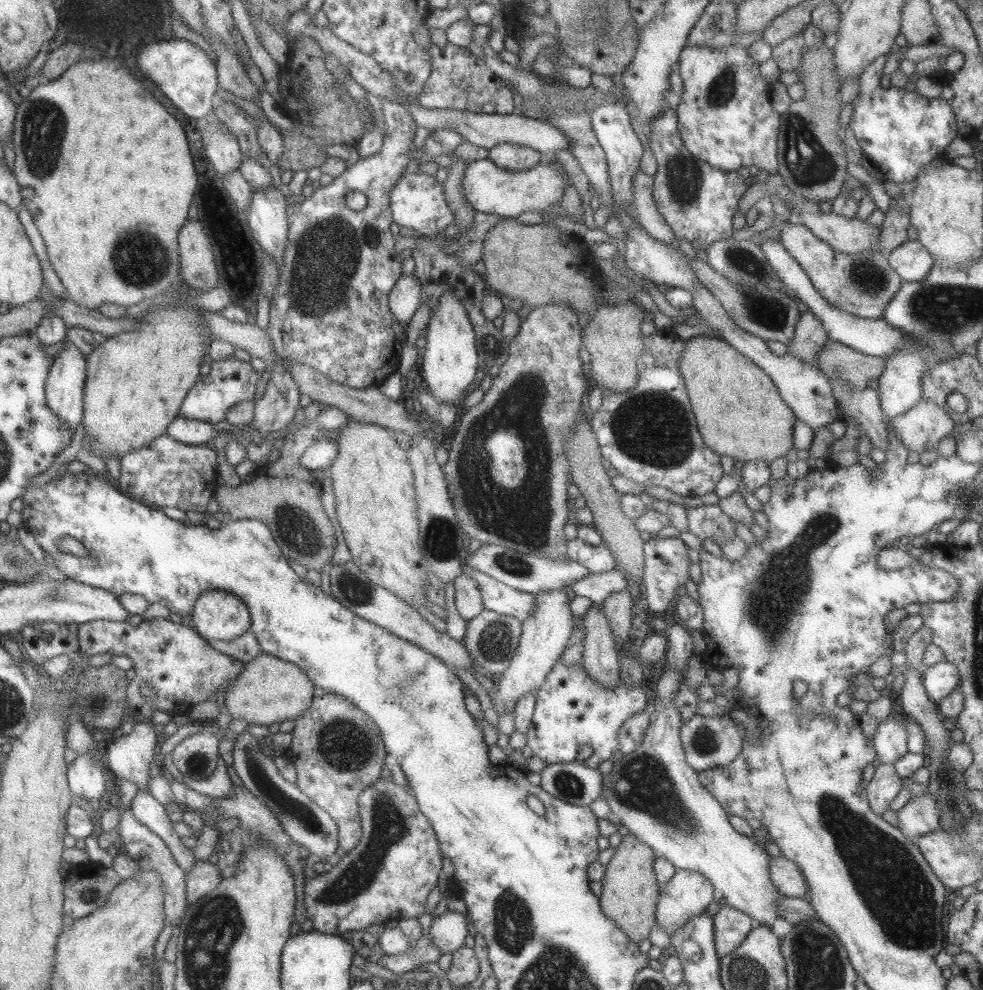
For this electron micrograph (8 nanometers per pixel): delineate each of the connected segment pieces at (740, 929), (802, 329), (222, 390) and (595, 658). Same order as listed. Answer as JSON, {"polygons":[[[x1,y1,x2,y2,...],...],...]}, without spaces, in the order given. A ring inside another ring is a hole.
{"polygons":[[[724,904,713,915,712,921,714,947,719,958,737,948,745,940,747,933,755,927,752,918]],[[803,311,797,320,794,337,786,347,787,353,804,363,816,366,816,356,827,341,826,331,815,318,815,314]],[[234,355,214,360,210,364,209,374,199,375,191,390,183,397,178,414,193,420,202,420,210,425,224,419,228,408,242,400,253,401,255,384,260,376,253,370,249,361,237,359]],[[591,603,582,618,582,628,584,628,584,639,582,640,582,665,585,672,605,688,612,689,614,682,619,679,618,665,618,645,613,631,607,622,602,605]]]}

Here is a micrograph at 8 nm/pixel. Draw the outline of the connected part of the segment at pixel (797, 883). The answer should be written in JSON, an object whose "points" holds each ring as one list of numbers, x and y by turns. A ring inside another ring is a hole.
{"points":[[781,856,769,858,769,876,782,896,806,898,805,879,793,862]]}

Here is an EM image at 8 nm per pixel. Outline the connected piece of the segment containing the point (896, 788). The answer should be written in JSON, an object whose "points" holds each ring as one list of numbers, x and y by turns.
{"points":[[875,764,875,773,869,783,866,783,865,792,869,808,880,816,889,809,891,802,903,786,903,779,897,776,893,764]]}

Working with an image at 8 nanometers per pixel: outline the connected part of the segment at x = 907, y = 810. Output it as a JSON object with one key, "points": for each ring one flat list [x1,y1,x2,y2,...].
{"points":[[919,796,919,798,909,800,896,811,896,814,898,827,911,840,939,826,936,801,931,796]]}

